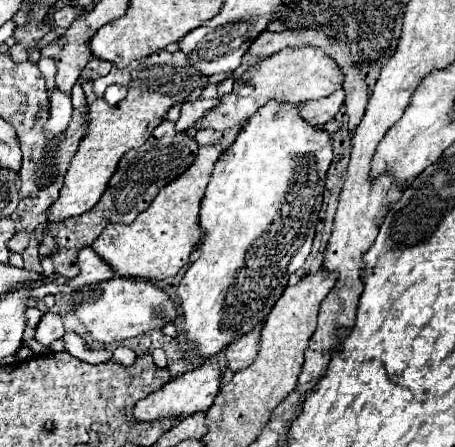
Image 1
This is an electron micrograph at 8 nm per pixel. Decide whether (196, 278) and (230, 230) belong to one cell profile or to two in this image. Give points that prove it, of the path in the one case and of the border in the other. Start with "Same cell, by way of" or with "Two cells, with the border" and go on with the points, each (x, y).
Same cell, by way of (216, 272)

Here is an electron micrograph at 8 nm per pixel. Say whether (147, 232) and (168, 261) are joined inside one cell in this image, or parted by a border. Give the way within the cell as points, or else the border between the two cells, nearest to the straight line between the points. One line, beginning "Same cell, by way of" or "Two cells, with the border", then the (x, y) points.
Same cell, by way of (165, 260)

